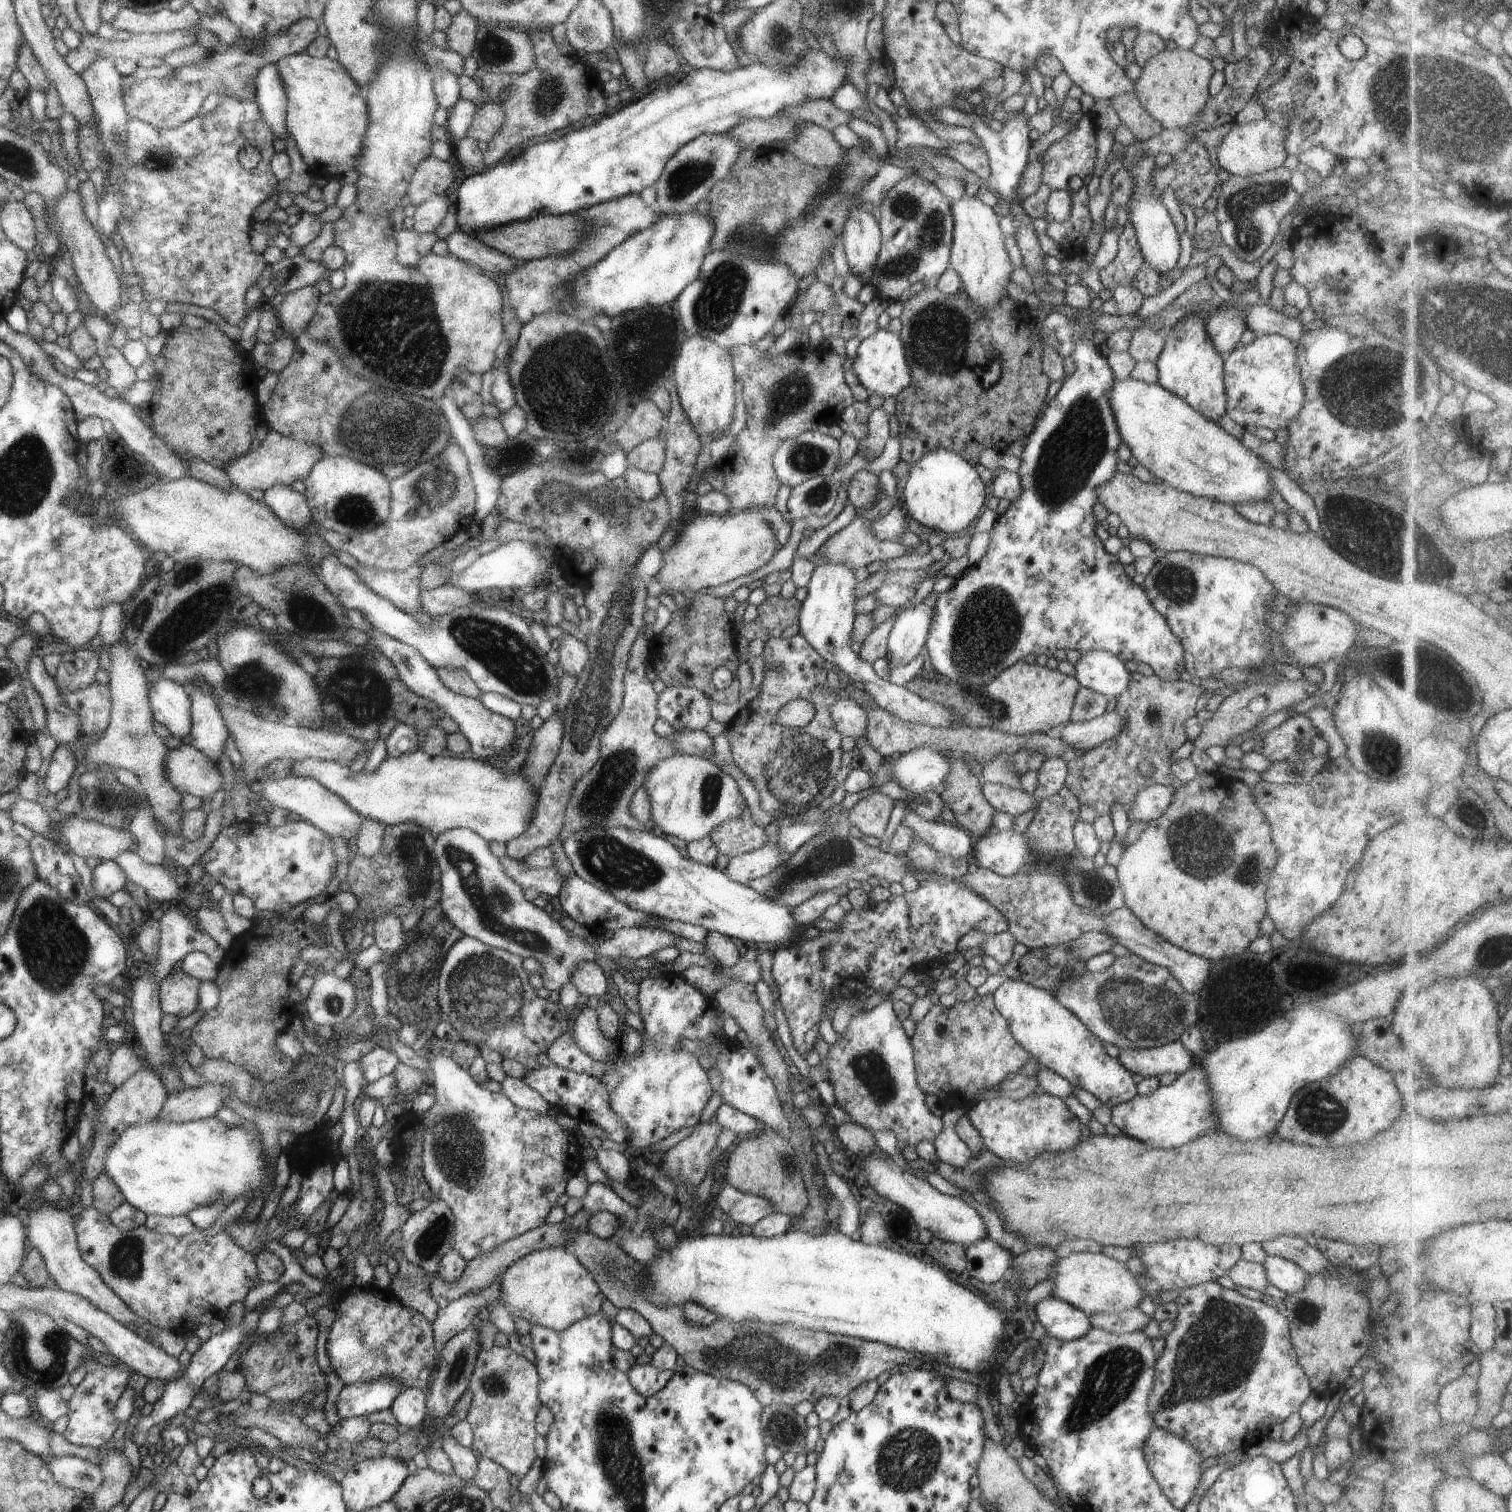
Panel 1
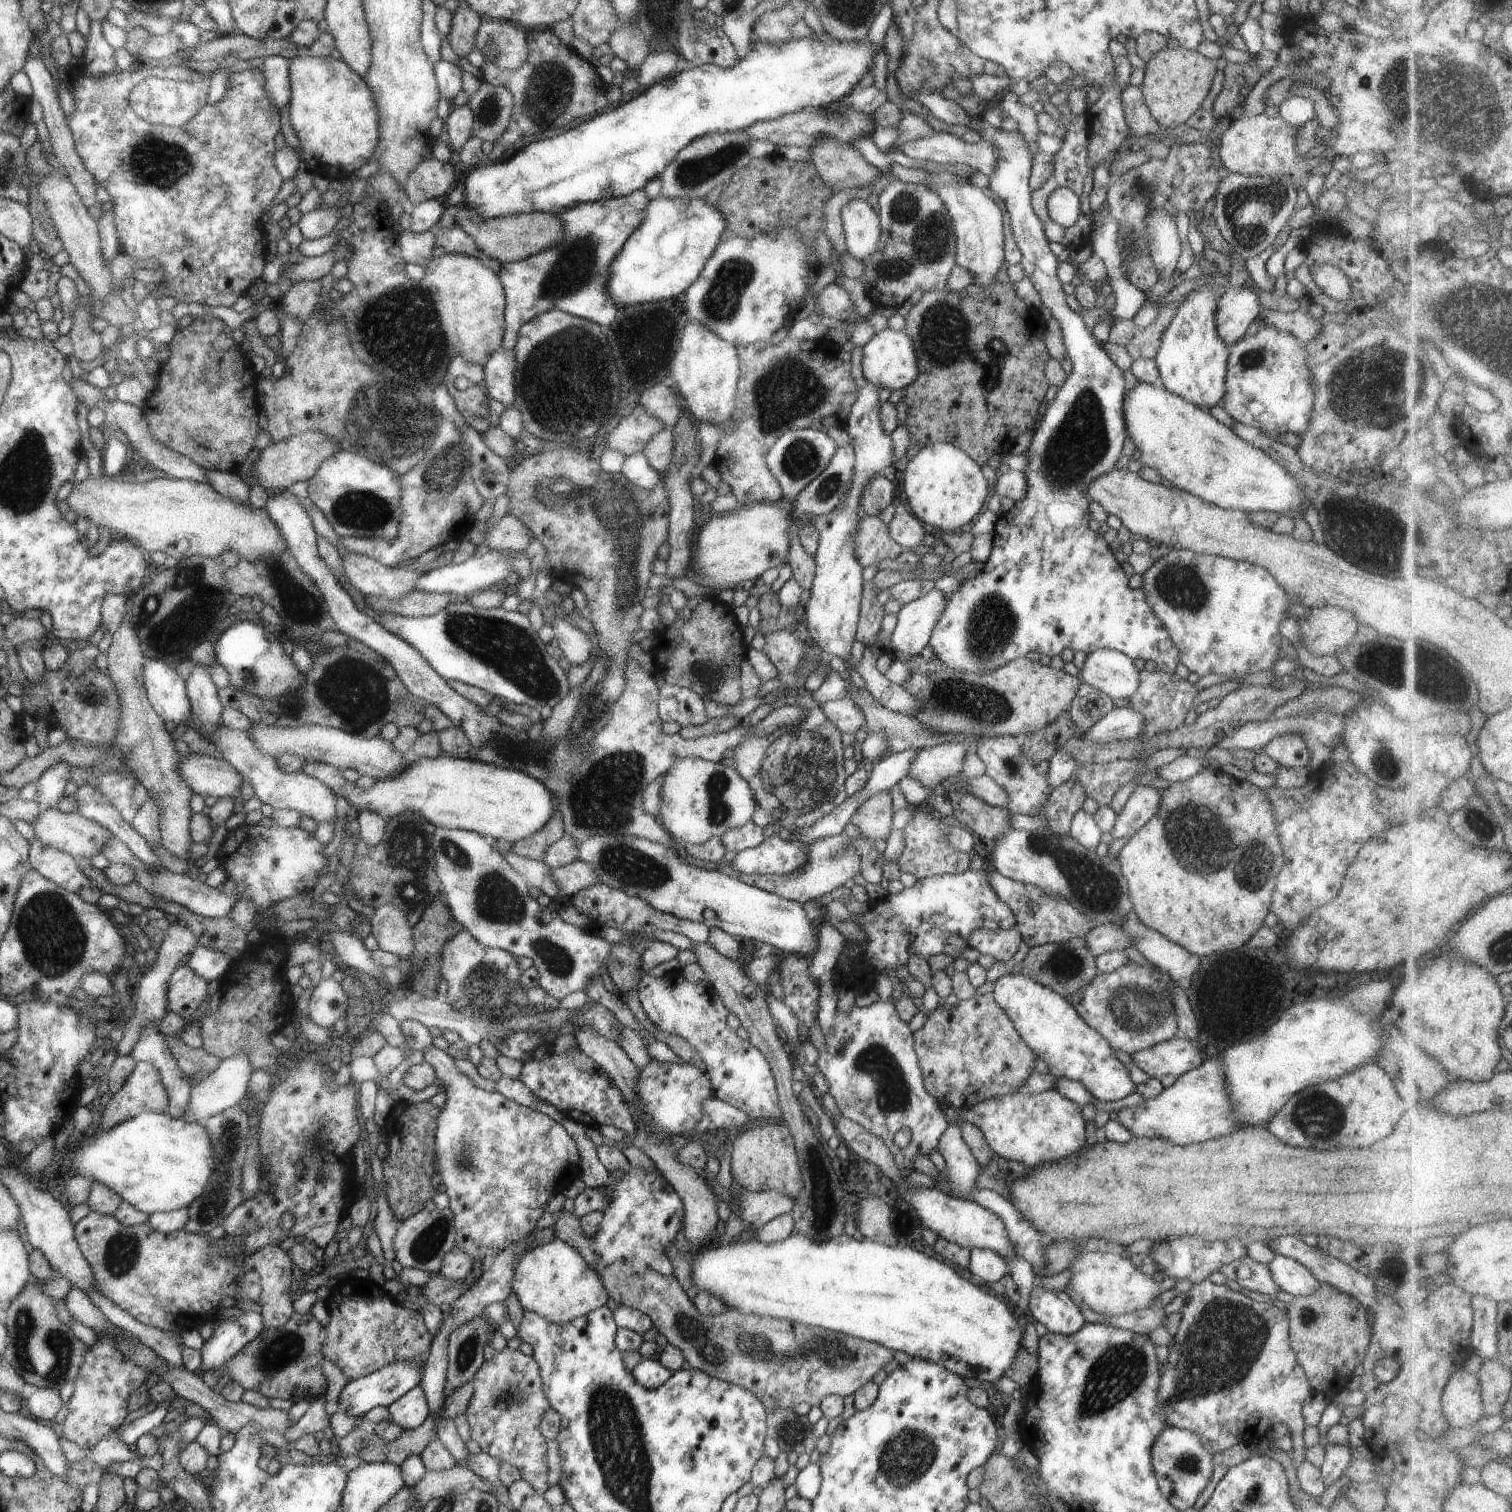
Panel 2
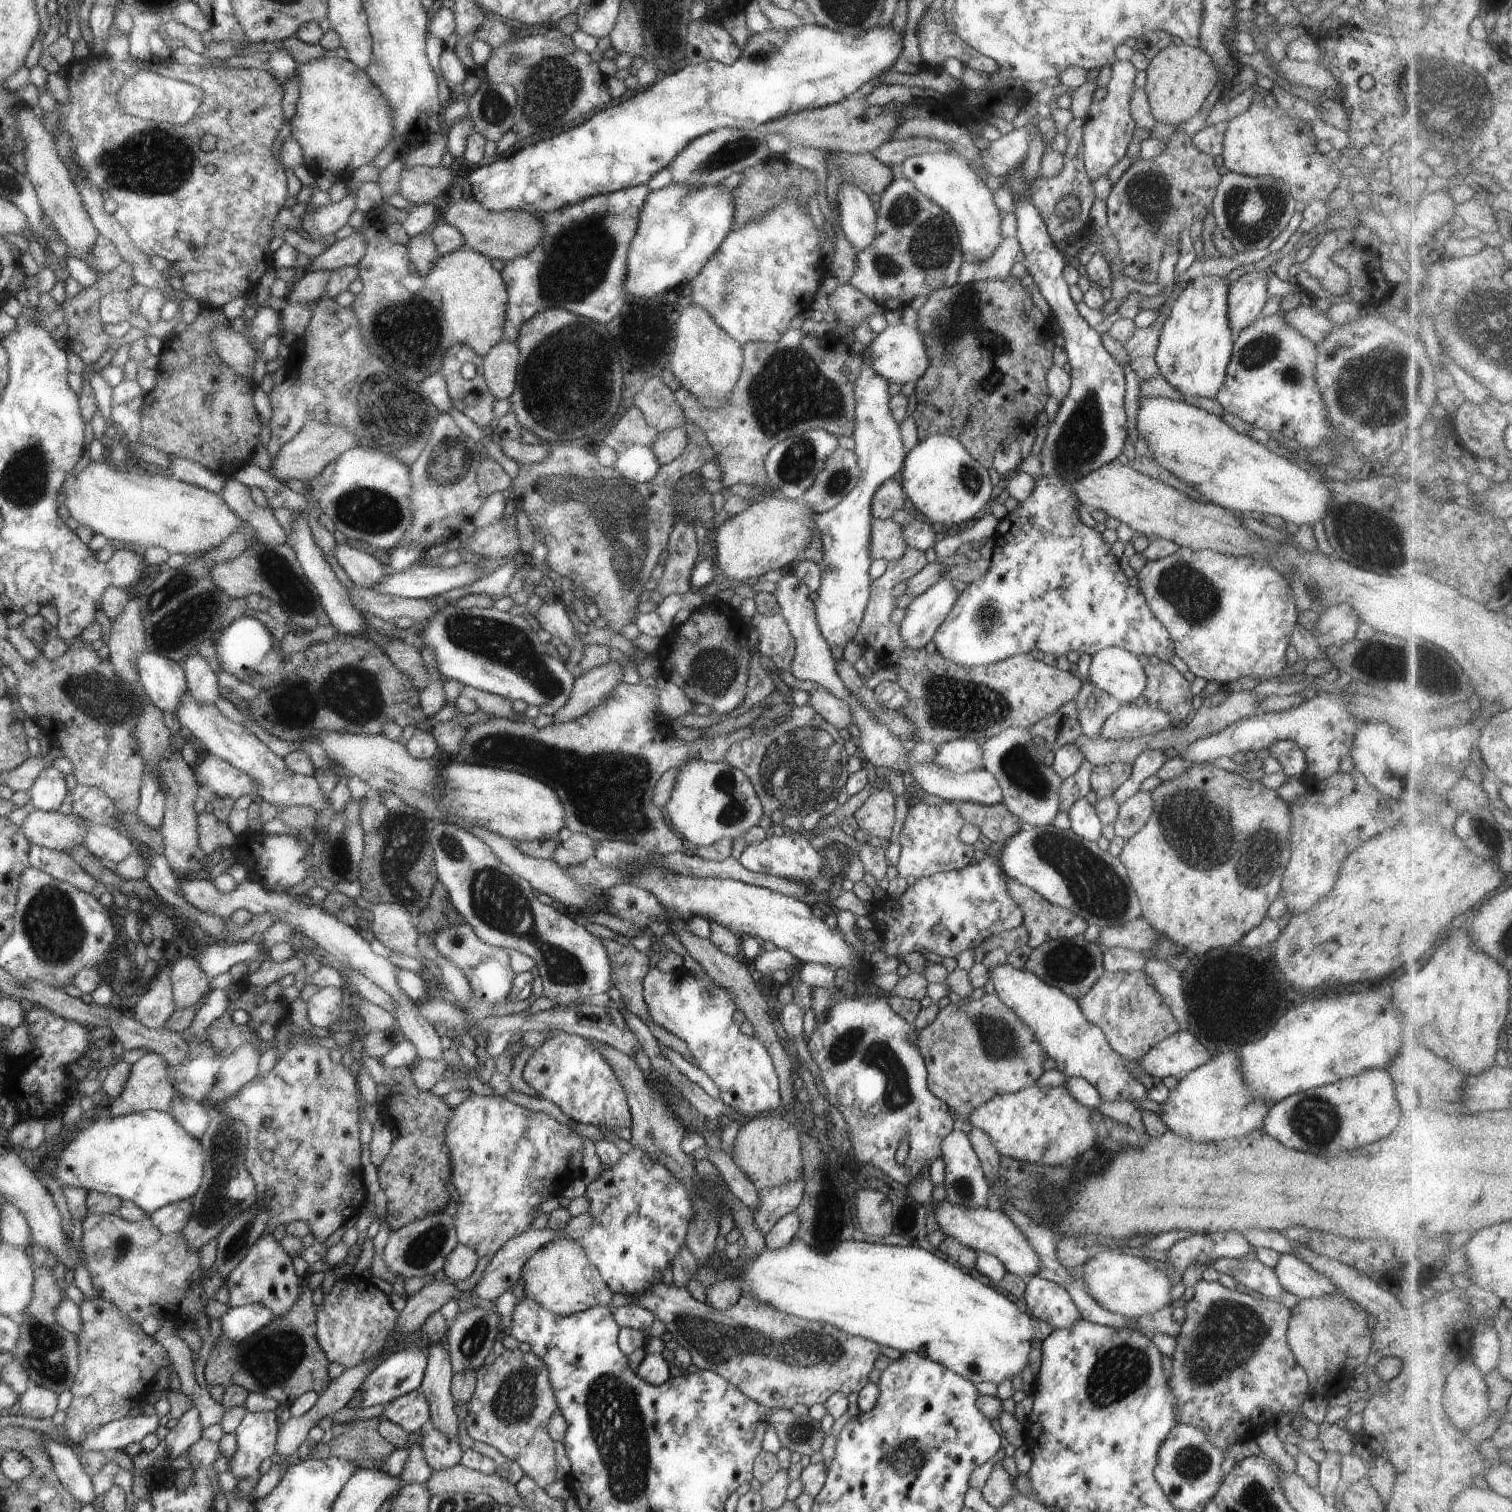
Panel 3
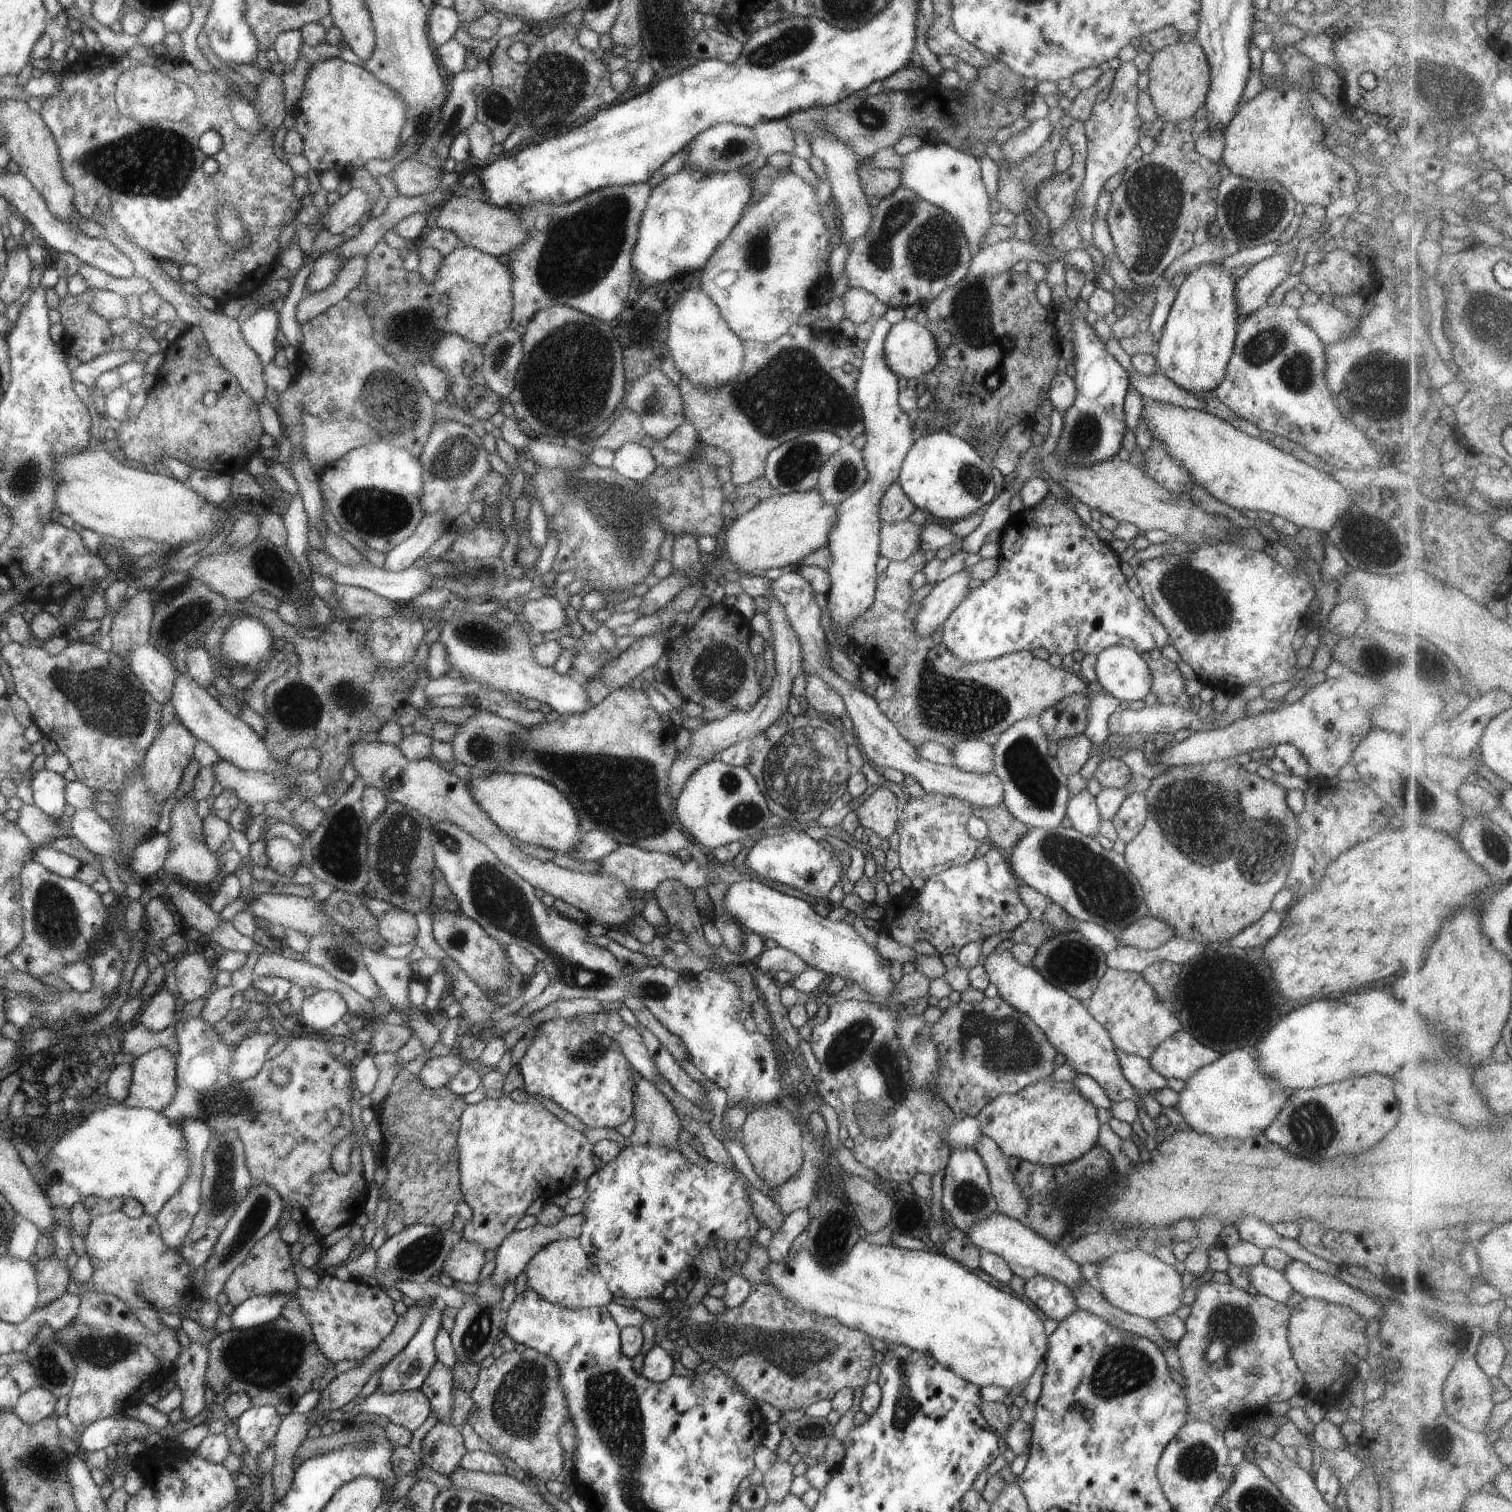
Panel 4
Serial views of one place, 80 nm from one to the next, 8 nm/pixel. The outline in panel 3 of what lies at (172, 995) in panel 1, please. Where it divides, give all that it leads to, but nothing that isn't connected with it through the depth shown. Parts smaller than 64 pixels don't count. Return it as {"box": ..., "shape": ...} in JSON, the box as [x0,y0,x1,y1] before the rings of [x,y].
{"box":[171,953,210,1009],"shape":[[[194,953],[178,959],[171,970],[174,1004],[177,1009],[198,1008],[210,994],[210,978],[199,967]]]}

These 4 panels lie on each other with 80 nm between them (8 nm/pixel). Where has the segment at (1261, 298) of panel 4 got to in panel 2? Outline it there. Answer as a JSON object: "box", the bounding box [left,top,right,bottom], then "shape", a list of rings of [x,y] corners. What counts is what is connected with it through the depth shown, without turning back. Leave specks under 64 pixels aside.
{"box":[1215,286,1262,348],"shape":[[[1230,286],[1219,298],[1215,316],[1218,336],[1228,348],[1245,336],[1248,326],[1262,309],[1259,289]]]}

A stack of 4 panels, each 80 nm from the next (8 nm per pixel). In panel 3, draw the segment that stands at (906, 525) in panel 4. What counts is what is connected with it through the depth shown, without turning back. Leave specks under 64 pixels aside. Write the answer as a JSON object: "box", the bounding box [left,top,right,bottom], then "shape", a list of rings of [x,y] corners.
{"box":[869,519,907,560],"shape":[[[874,519],[871,522],[869,553],[872,560],[896,560],[906,552],[907,546],[901,539],[901,526],[890,519]]]}

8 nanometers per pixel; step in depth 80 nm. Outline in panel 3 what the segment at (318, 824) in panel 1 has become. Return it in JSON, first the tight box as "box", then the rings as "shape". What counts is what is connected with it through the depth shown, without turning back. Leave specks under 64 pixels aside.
{"box":[175,690,329,813],"shape":[[[188,690],[184,694],[180,706],[175,712],[181,728],[188,728],[192,739],[206,746],[207,752],[215,754],[218,758],[229,762],[234,768],[248,774],[257,785],[262,800],[276,806],[279,812],[294,805],[302,805],[310,807],[318,813],[328,806],[329,798],[323,793],[322,787],[315,779],[314,774],[293,773],[285,765],[282,757],[276,755],[272,748],[260,741],[246,727],[224,717],[214,705],[197,703]]]}

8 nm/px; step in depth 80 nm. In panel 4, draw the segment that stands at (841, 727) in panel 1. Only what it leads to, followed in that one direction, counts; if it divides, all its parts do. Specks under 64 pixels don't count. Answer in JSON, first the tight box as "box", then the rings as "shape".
{"box":[803,675,847,720],"shape":[[[813,675],[807,676],[807,685],[803,697],[809,704],[809,708],[824,716],[832,716],[843,720],[847,710],[842,697],[830,688],[821,678]]]}

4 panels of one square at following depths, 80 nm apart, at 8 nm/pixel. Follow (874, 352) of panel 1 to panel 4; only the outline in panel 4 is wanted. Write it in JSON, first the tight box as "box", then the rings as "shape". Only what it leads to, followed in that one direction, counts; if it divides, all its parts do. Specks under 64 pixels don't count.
{"box":[884,319,938,382],"shape":[[[903,319],[890,327],[890,332],[885,336],[884,356],[889,370],[898,378],[914,378],[921,382],[923,376],[927,375],[932,368],[938,364],[938,344],[934,335],[926,325],[916,322],[914,319]]]}

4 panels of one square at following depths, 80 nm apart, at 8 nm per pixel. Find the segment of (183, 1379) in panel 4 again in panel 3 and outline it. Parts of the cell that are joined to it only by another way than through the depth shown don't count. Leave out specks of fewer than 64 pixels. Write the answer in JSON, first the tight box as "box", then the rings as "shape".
{"box":[165,1400,202,1460],"shape":[[[192,1400],[188,1410],[178,1419],[177,1425],[165,1437],[168,1460],[182,1456],[186,1450],[202,1438],[202,1424],[198,1409]]]}

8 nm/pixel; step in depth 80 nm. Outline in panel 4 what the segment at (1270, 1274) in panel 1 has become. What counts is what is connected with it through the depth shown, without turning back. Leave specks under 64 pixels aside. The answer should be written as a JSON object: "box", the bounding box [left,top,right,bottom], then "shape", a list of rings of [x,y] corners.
{"box":[1283,1259,1381,1324],"shape":[[[1294,1259],[1288,1263],[1283,1273],[1293,1292],[1299,1292],[1305,1298],[1352,1307],[1368,1324],[1372,1318],[1379,1321],[1381,1317],[1381,1307],[1375,1298],[1353,1288],[1338,1277],[1318,1272]]]}

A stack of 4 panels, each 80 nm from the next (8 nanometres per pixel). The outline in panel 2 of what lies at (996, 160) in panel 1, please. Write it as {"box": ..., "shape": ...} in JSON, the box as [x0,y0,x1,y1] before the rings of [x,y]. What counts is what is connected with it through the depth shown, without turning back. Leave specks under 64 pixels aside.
{"box":[840,83,1180,676],"shape":[[[893,83],[885,91],[878,90],[874,85],[866,88],[856,85],[840,102],[846,108],[868,115],[878,110],[887,100],[900,103],[901,100],[910,98],[928,108],[931,116],[942,120],[944,124],[972,128],[980,134],[982,141],[996,147],[998,162],[994,172],[989,174],[988,191],[998,198],[1005,208],[1007,219],[1012,226],[1013,238],[1022,253],[1021,265],[1040,294],[1042,306],[1048,308],[1052,318],[1059,322],[1066,346],[1065,354],[1072,361],[1072,373],[1067,376],[1056,397],[1049,403],[1040,426],[1033,430],[1032,441],[1027,450],[1028,466],[1023,472],[1026,475],[1027,495],[1016,501],[1007,513],[998,516],[993,530],[991,554],[984,563],[982,572],[962,582],[958,591],[948,596],[944,612],[941,612],[929,640],[934,658],[946,667],[969,676],[972,671],[992,672],[1014,659],[1025,657],[1028,652],[1039,652],[1041,655],[1054,657],[1066,648],[1070,648],[1074,653],[1082,650],[1087,655],[1098,649],[1114,649],[1136,660],[1150,660],[1156,664],[1158,671],[1174,675],[1176,666],[1180,663],[1180,653],[1167,628],[1147,603],[1144,592],[1127,585],[1126,574],[1108,549],[1104,537],[1089,527],[1091,517],[1088,506],[1091,500],[1087,495],[1087,488],[1098,477],[1110,472],[1122,456],[1122,444],[1127,436],[1123,415],[1123,400],[1127,389],[1124,387],[1123,372],[1110,359],[1103,344],[1088,332],[1082,314],[1073,311],[1067,304],[1067,295],[1062,290],[1062,282],[1057,275],[1057,268],[1061,263],[1050,251],[1050,241],[1044,234],[1042,221],[1036,216],[1031,205],[1028,180],[1033,154],[1019,130],[995,129],[981,116],[969,115],[959,104],[945,99],[942,94],[920,93],[914,97],[904,97],[901,96],[900,90],[896,89]]]}

